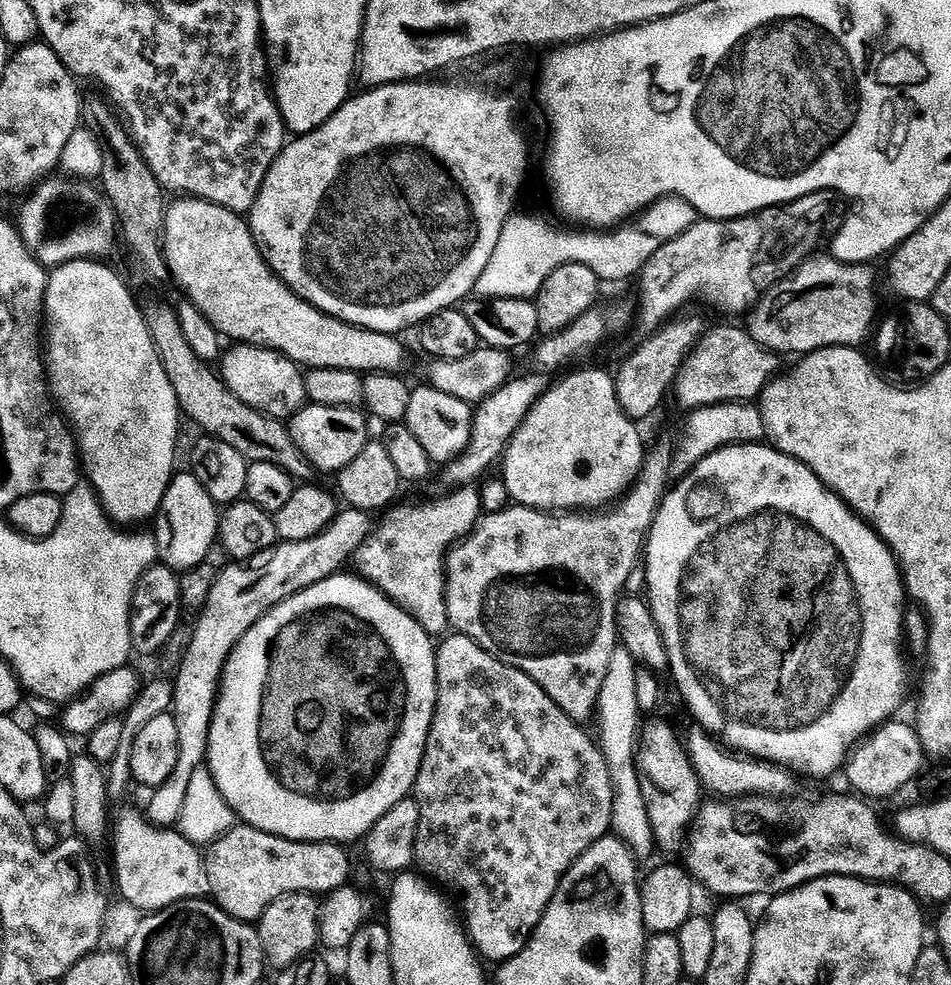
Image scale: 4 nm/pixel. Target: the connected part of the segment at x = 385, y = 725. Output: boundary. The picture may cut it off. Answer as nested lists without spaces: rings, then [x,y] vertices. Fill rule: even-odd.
[[[335,574],[329,577],[327,580],[321,581],[319,584],[315,584],[310,588],[306,588],[303,591],[296,592],[295,595],[289,596],[290,603],[286,604],[283,600],[275,606],[269,607],[267,611],[260,616],[255,625],[248,629],[245,636],[241,637],[239,643],[233,648],[231,655],[228,657],[228,663],[224,670],[222,677],[222,691],[219,693],[216,701],[216,712],[212,716],[212,725],[210,726],[210,734],[208,735],[208,753],[206,755],[206,768],[211,772],[212,780],[216,784],[217,790],[220,792],[222,798],[227,802],[235,812],[235,815],[239,817],[241,821],[249,828],[257,828],[262,830],[266,834],[274,834],[275,836],[281,836],[287,840],[306,840],[309,842],[335,842],[338,844],[347,845],[348,840],[360,840],[363,841],[367,837],[370,829],[373,828],[384,815],[392,809],[398,801],[405,799],[415,789],[416,779],[418,778],[418,770],[422,766],[422,758],[424,757],[424,751],[426,750],[426,742],[428,741],[428,735],[430,734],[430,726],[432,725],[432,719],[434,718],[434,710],[436,709],[436,648],[434,647],[433,637],[428,635],[428,631],[425,630],[419,622],[410,614],[406,614],[400,607],[396,605],[389,598],[384,595],[379,588],[375,588],[373,584],[368,583],[367,580],[361,578],[359,575],[351,574],[352,576],[342,576],[343,574]],[[318,604],[338,604],[338,606],[344,606],[344,608],[350,608],[352,612],[304,612],[306,608],[316,608]],[[348,616],[360,616],[360,636],[364,636],[366,644],[348,644],[354,654],[358,652],[358,658],[356,656],[348,656],[348,668],[340,668],[340,624],[344,624],[344,620],[348,620]],[[272,632],[296,632],[296,638],[292,640],[292,644],[298,646],[298,652],[300,652],[300,664],[284,664],[284,660],[276,660],[276,664],[272,664],[272,660],[264,660],[264,648],[266,648],[266,642],[272,640]],[[285,732],[288,735],[288,740],[276,740],[280,735]]]

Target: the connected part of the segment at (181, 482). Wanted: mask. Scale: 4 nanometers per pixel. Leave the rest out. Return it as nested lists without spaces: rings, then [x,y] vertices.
[[[177,471],[162,498],[160,511],[154,517],[154,535],[159,559],[167,568],[173,570],[198,567],[207,558],[212,544],[214,548],[217,543],[220,517],[217,504],[210,498],[210,494],[206,494],[202,482],[198,482],[198,478],[192,475],[191,471]]]

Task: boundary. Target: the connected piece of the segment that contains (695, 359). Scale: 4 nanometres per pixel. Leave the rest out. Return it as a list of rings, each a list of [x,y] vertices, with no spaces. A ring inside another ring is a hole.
[[[743,327],[740,328],[712,328],[703,333],[697,340],[695,348],[684,357],[684,365],[676,375],[674,385],[674,396],[682,407],[687,410],[698,408],[709,408],[712,404],[739,404],[741,402],[752,402],[759,397],[768,385],[769,380],[777,375],[776,360],[777,353],[769,352],[762,347]]]

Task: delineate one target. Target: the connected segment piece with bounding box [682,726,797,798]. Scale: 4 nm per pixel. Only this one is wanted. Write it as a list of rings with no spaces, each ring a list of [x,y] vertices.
[[[694,726],[682,736],[682,748],[687,760],[692,764],[696,775],[700,777],[701,785],[707,791],[709,788],[710,791],[717,792],[720,795],[717,797],[720,798],[777,798],[776,796],[788,796],[795,790],[797,777],[788,768],[762,759],[757,759],[755,762],[748,758],[735,760],[734,757],[727,756],[732,754],[715,742],[717,743],[700,726]]]

